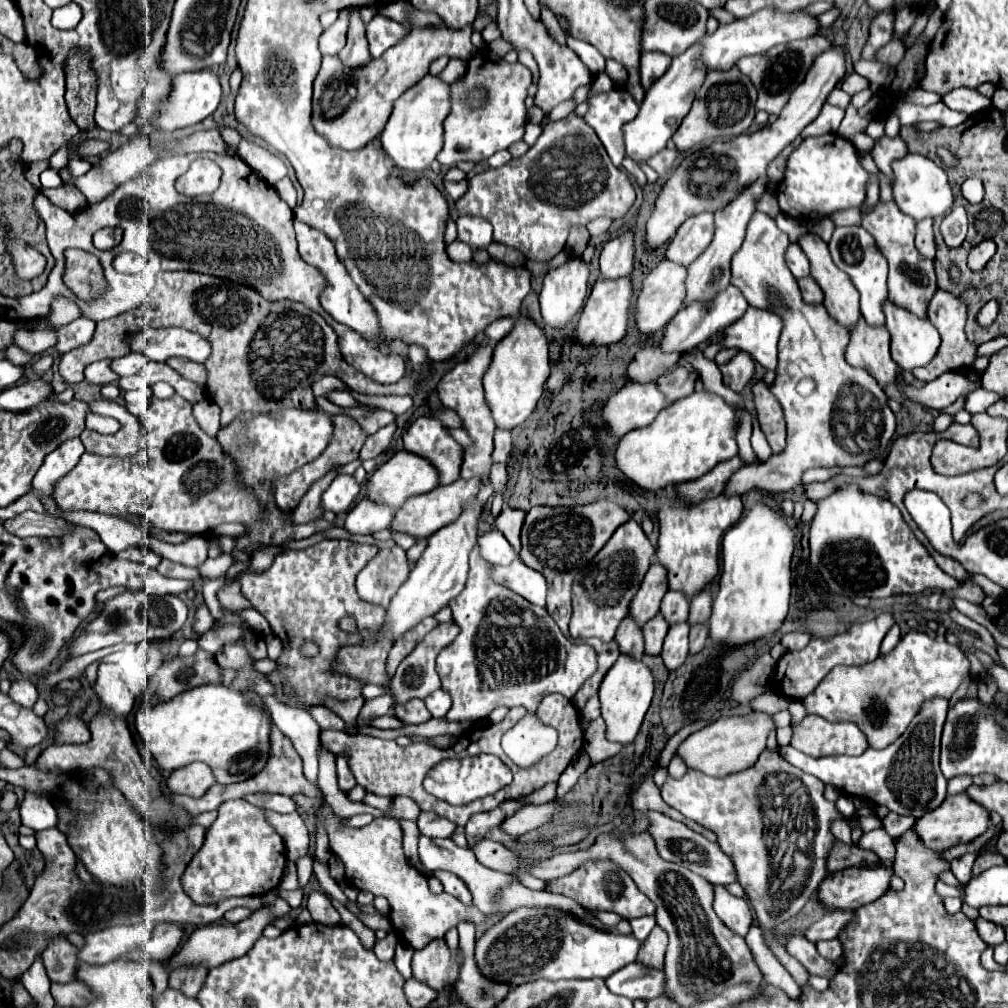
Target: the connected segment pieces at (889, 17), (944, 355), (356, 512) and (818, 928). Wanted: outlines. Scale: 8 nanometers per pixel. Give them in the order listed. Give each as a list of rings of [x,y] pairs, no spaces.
[[[885,10],[885,12],[879,12],[879,16],[873,20],[871,34],[863,48],[861,58],[875,60],[875,52],[887,42],[891,42],[891,38],[893,38],[893,10]]]
[[[937,290],[933,294],[933,298],[929,300],[929,308],[927,308],[927,320],[933,320],[933,326],[939,330],[941,334],[941,348],[937,350],[937,356],[923,368],[915,368],[913,376],[921,382],[931,382],[937,376],[941,376],[943,372],[951,372],[955,368],[969,368],[975,360],[975,350],[977,346],[973,346],[967,338],[965,338],[965,320],[967,320],[967,308],[965,302],[945,290]]]
[[[363,498],[349,510],[343,528],[349,534],[375,534],[379,530],[389,528],[391,518],[393,518],[391,508],[379,506],[369,498]]]
[[[835,910],[829,912],[827,916],[823,916],[819,922],[809,926],[809,932],[805,932],[805,938],[813,944],[821,942],[821,940],[831,940],[837,938],[837,934],[853,920],[853,912],[843,912],[843,910]]]

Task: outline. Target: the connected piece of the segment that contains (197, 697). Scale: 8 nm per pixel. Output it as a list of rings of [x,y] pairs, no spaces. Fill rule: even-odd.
[[[205,684],[181,692],[149,710],[139,708],[135,728],[163,770],[173,772],[191,762],[205,762],[217,784],[243,782],[261,772],[269,758],[269,716],[245,704],[241,692],[221,684]]]

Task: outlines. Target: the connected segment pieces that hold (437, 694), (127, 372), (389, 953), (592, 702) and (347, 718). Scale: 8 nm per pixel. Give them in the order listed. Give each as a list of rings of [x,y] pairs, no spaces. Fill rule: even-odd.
[[[439,688],[439,690],[435,690],[433,694],[429,694],[425,698],[425,706],[429,708],[433,718],[443,718],[451,708],[451,698],[449,698],[449,694],[445,690]]]
[[[129,352],[129,354],[121,356],[121,358],[115,358],[115,360],[111,362],[111,370],[117,372],[119,376],[133,376],[133,374],[137,374],[145,364],[147,364],[147,358],[145,358],[145,356],[137,354],[137,352]]]
[[[388,933],[387,938],[376,939],[374,952],[376,956],[383,961],[390,961],[394,958],[395,947],[397,945],[398,939],[394,933]]]
[[[591,696],[589,698],[589,704],[585,704],[585,708],[581,712],[583,712],[583,718],[587,718],[587,720],[599,718],[601,716],[601,712],[599,712],[599,698],[597,696]]]
[[[355,698],[355,700],[347,700],[347,702],[327,700],[325,706],[329,710],[333,710],[349,728],[353,728],[353,726],[357,726],[357,716],[359,716],[359,710],[363,708],[363,698]]]

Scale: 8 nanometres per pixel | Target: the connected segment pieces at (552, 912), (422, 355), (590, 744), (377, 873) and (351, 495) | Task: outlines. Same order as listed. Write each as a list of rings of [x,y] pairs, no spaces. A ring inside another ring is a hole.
[[[519,908],[487,928],[475,946],[479,946],[475,960],[481,974],[515,988],[539,978],[607,978],[637,958],[641,942],[619,932],[595,930],[555,908]]]
[[[409,344],[409,360],[413,362],[413,366],[419,366],[423,362],[429,362],[425,348],[419,346],[419,344]]]
[[[585,740],[585,744],[583,744],[583,750],[591,758],[591,766],[595,766],[599,762],[605,762],[607,758],[619,754],[621,748],[623,748],[621,744],[613,744],[609,740]]]
[[[293,794],[291,798],[303,810],[303,814],[311,816],[315,814],[315,818],[323,818],[329,836],[329,848],[345,864],[347,882],[357,890],[367,890],[375,896],[385,896],[389,900],[391,906],[389,920],[393,924],[393,930],[399,932],[401,934],[399,938],[405,940],[411,948],[419,950],[427,946],[431,940],[443,938],[459,922],[471,922],[475,926],[487,922],[487,916],[479,912],[475,906],[467,908],[463,906],[461,900],[457,900],[447,892],[433,894],[429,890],[427,876],[421,876],[421,872],[415,870],[403,854],[401,846],[403,832],[395,818],[375,818],[371,824],[363,828],[349,828],[343,824],[343,818],[337,816],[325,800],[309,798],[305,794]]]
[[[339,474],[331,482],[331,486],[325,490],[323,506],[325,506],[325,510],[331,510],[335,514],[347,512],[357,494],[359,494],[359,484],[355,482],[355,478],[349,474]]]

